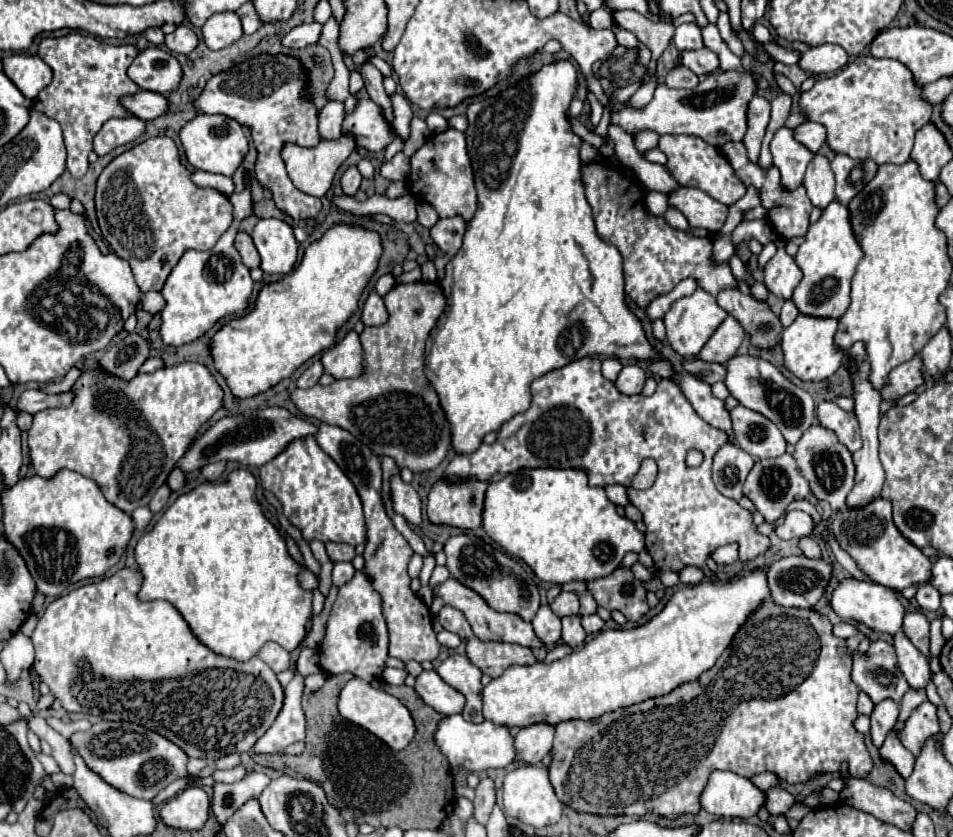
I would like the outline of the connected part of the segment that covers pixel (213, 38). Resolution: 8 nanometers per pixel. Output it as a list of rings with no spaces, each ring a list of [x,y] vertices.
[[[220,12],[202,26],[202,40],[210,50],[222,50],[242,36],[242,24],[236,12]]]

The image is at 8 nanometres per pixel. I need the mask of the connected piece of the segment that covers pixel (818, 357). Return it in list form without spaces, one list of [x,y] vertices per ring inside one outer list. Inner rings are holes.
[[[798,316],[784,332],[780,340],[784,368],[800,378],[802,382],[824,382],[828,380],[842,364],[842,352],[834,348],[836,320],[814,320],[814,316]]]

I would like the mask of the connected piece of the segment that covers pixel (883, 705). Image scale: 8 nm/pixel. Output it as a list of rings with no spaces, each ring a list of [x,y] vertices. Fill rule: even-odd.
[[[882,700],[874,706],[874,712],[872,712],[872,728],[870,728],[870,734],[872,734],[872,740],[874,740],[874,746],[882,746],[882,740],[886,738],[886,734],[890,732],[890,728],[894,728],[896,720],[898,720],[898,710],[900,710],[900,704],[894,702],[894,700]]]

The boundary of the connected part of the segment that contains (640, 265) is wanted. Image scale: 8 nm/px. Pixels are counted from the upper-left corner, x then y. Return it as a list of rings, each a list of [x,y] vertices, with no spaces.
[[[596,160],[582,164],[582,184],[586,188],[586,200],[592,206],[598,236],[616,246],[624,260],[624,292],[640,308],[646,308],[650,300],[660,294],[668,294],[680,280],[694,278],[700,288],[718,294],[718,288],[732,286],[736,280],[728,264],[716,264],[712,258],[712,238],[692,236],[684,230],[670,228],[662,216],[648,214],[644,198],[640,196],[640,182],[634,178],[622,178],[622,170],[608,160]]]

